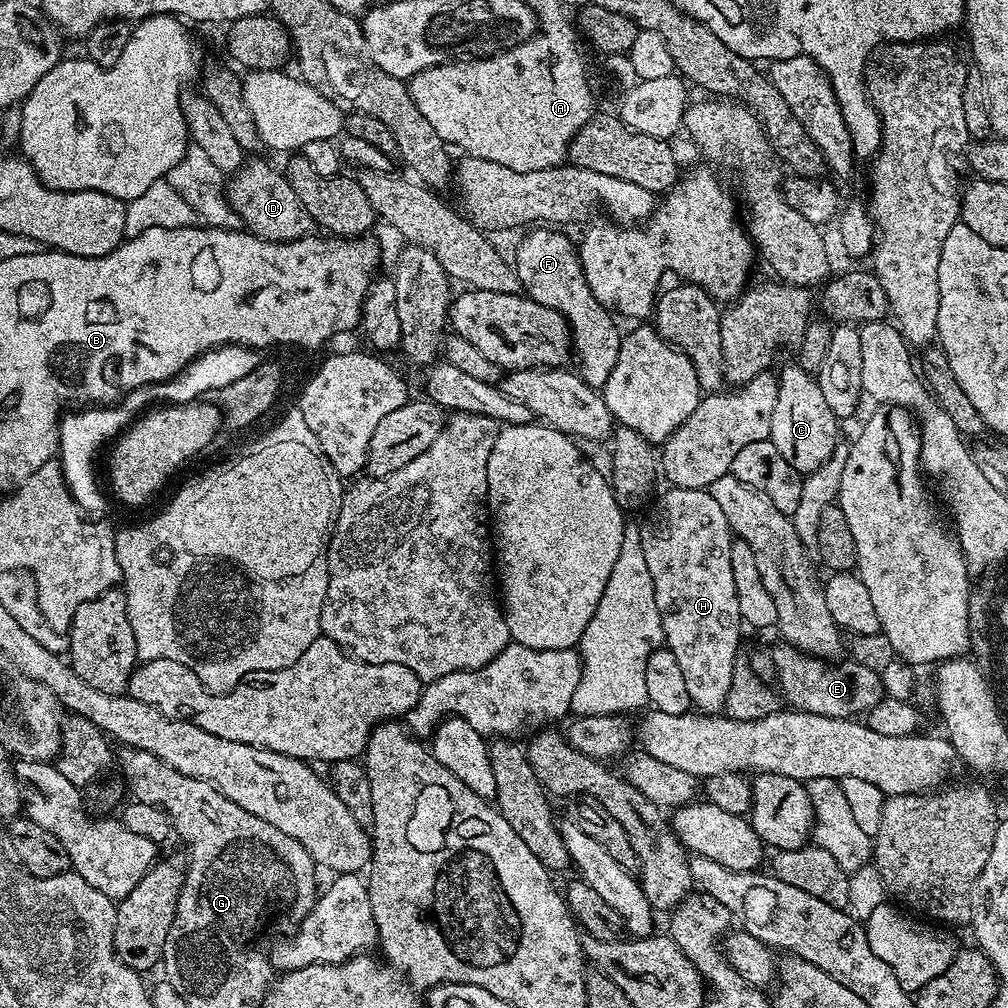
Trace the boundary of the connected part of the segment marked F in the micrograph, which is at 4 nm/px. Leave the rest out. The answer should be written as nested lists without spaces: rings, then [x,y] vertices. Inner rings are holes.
[[[538,226],[531,229],[516,250],[514,267],[520,287],[529,299],[558,310],[568,320],[572,331],[573,351],[579,364],[578,375],[590,387],[603,389],[610,371],[618,360],[618,350],[623,340],[614,319],[615,315],[594,298],[581,268],[575,243],[554,228]]]

